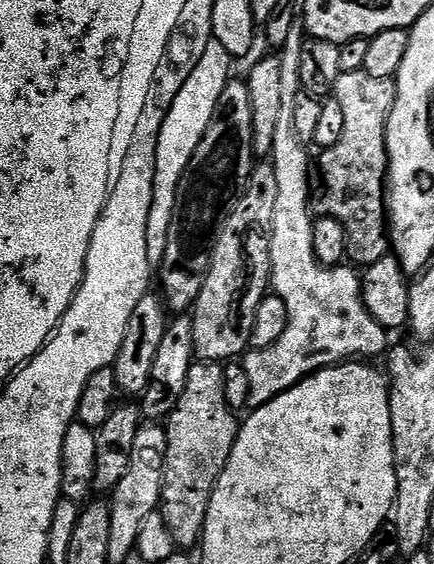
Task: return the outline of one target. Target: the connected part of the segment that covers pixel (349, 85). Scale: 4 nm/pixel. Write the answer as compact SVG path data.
M364 69L355 70L341 74L334 96L342 104L346 128L342 140L319 155L321 190L319 186L314 210L344 225L348 233L347 257L353 258L357 267L367 268L390 254L390 226L386 221L388 117L394 108L396 84L391 78L378 80Z

